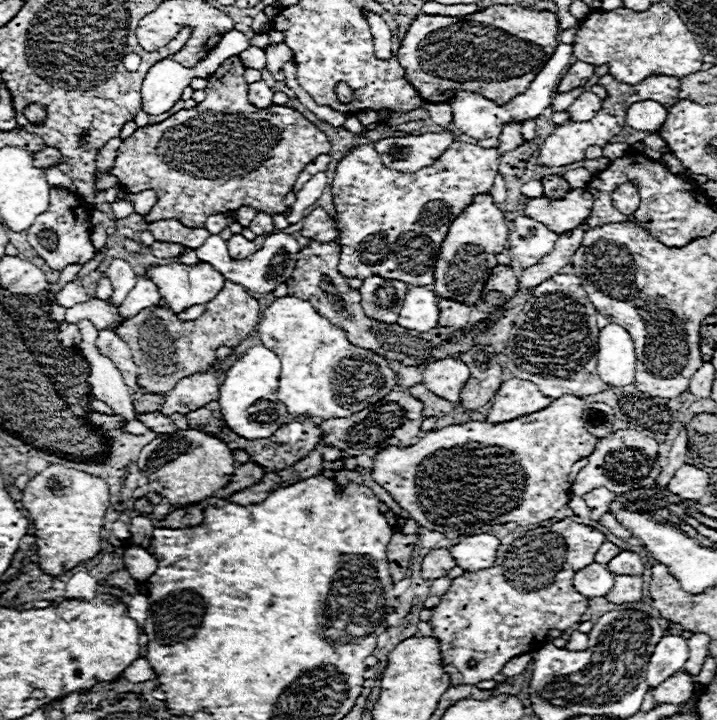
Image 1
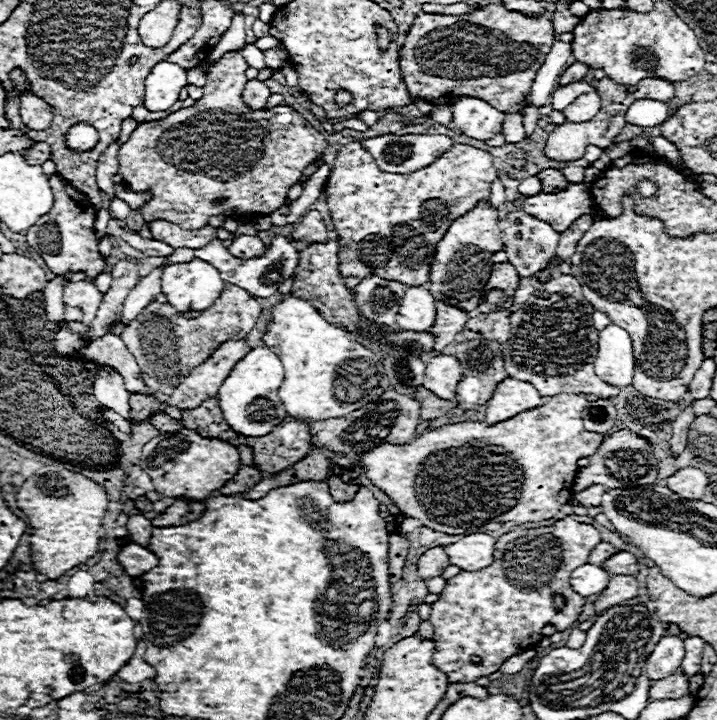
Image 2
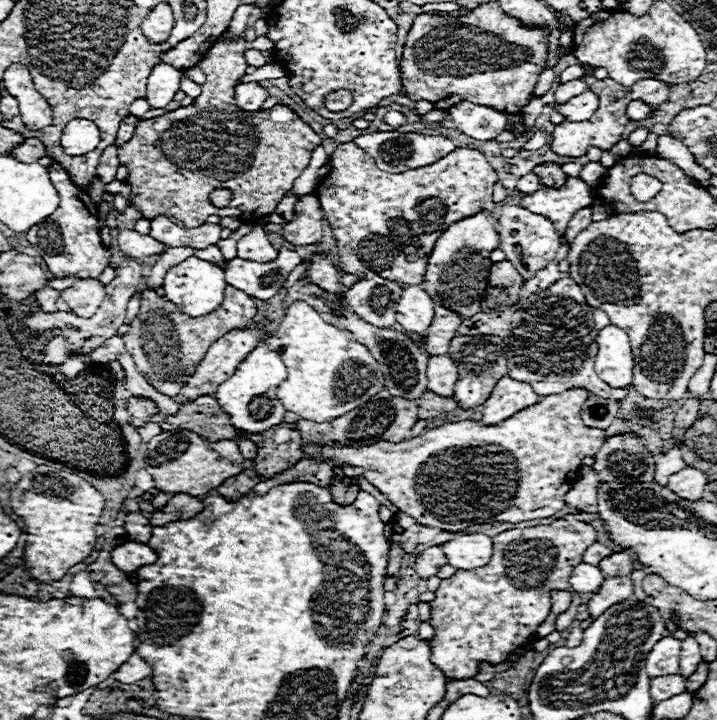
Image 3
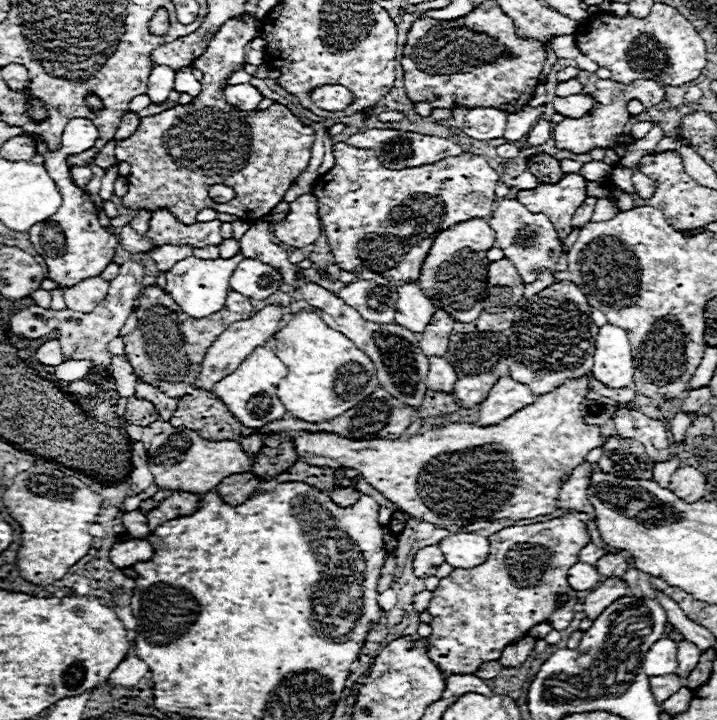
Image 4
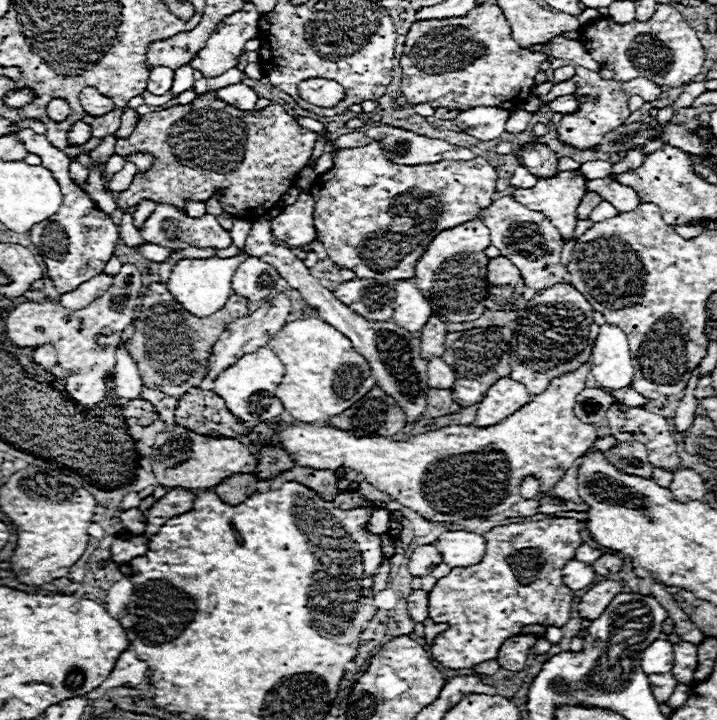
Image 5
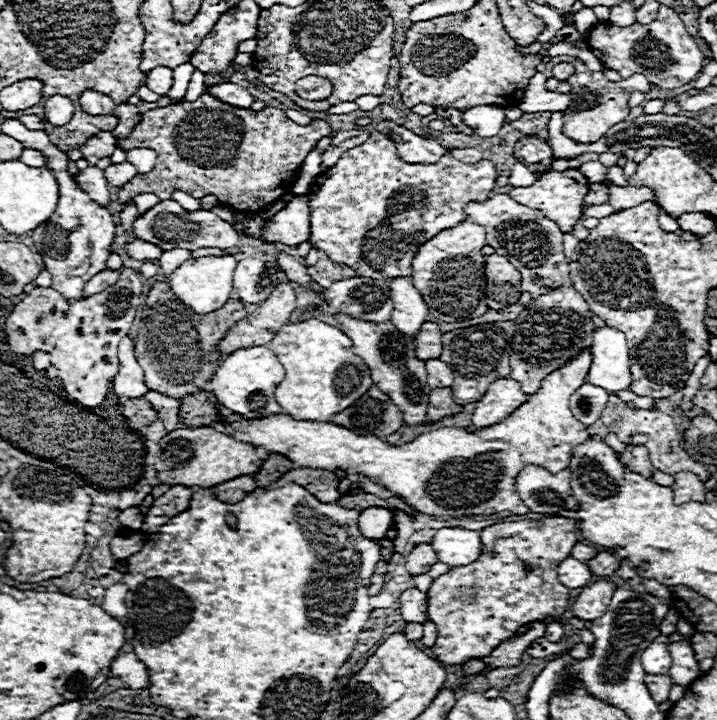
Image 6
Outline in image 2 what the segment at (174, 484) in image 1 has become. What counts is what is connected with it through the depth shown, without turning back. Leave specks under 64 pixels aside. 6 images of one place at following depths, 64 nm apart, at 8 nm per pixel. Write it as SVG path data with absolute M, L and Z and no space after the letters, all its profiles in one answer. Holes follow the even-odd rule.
M178 430L164 432L152 438L142 450L142 470L152 478L156 492L170 498L190 498L190 500L206 500L212 490L218 490L228 482L228 478L236 476L240 468L238 448L216 438L202 438L194 430Z

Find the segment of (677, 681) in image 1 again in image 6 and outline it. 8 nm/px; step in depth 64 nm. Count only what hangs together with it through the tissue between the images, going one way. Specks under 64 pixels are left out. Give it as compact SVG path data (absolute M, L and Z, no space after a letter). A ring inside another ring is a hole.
M646 674L644 682L646 682L646 688L648 688L650 696L654 698L654 702L660 704L660 702L668 700L668 692L672 688L672 680L668 676L660 678L660 674Z

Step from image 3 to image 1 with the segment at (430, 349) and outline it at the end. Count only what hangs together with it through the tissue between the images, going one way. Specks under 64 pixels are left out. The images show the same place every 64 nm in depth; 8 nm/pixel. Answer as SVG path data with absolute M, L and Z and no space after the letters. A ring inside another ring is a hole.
M440 300L440 328L464 328L468 324L468 316L470 316L470 306L454 302L454 300Z

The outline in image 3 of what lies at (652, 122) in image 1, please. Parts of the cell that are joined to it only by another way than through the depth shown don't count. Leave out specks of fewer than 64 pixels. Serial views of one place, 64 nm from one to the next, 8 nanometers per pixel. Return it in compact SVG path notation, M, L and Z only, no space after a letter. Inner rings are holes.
M632 100L632 102L628 104L626 114L628 114L630 120L642 120L642 118L646 118L646 116L650 114L650 110L654 110L654 108L646 106L646 104L640 102L640 100Z

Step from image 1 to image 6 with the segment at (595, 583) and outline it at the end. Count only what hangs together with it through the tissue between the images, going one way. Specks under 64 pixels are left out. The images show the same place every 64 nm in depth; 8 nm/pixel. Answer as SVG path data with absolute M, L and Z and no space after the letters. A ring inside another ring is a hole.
M566 558L558 566L558 580L568 588L584 588L590 576L592 576L590 568L576 558Z

